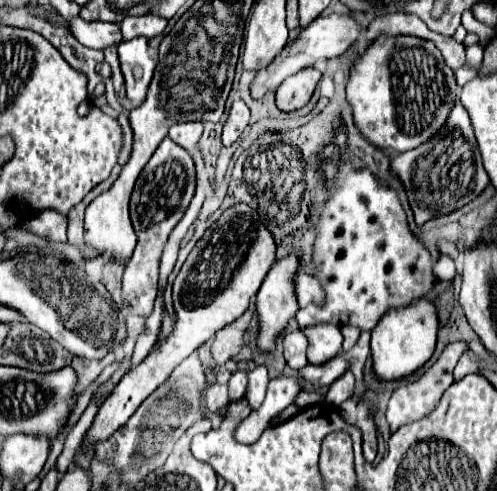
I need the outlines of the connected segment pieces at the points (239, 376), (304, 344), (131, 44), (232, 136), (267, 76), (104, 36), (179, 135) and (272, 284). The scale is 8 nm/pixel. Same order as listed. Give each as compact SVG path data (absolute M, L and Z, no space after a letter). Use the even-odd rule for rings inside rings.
M236 371L230 381L228 381L228 387L230 387L230 401L240 401L246 393L246 383L248 383L248 377L244 371Z
M300 329L284 337L284 357L292 369L302 369L304 365L308 365L306 349L308 349L308 341Z
M136 37L132 41L120 43L118 59L124 75L126 95L132 101L132 105L140 105L144 101L146 89L156 67L156 63L148 55L148 41L144 37Z
M234 101L230 115L228 115L228 121L224 125L224 131L222 131L222 145L230 147L240 137L240 133L246 129L248 121L250 121L250 111L248 111L246 103Z
M322 15L316 21L312 21L306 29L300 31L300 37L290 43L268 67L260 69L250 85L250 97L252 99L260 99L264 97L268 91L276 89L286 77L290 77L292 73L298 73L304 67L314 65L316 61L324 61L324 59L332 59L332 57L340 57L346 53L346 49L358 39L360 35L360 25L352 19L352 15Z
M76 17L72 21L58 19L58 23L68 25L70 33L78 39L78 43L82 43L84 47L90 47L90 49L104 49L110 45L118 45L122 41L118 23L104 23L104 21L88 23L80 17Z
M176 123L176 125L170 127L168 137L170 137L176 145L184 147L186 151L192 151L192 149L196 147L200 135L202 135L202 129L204 129L202 123Z
M292 251L290 255L278 259L272 269L268 271L258 295L256 295L256 307L258 307L258 319L260 319L260 335L258 335L258 347L260 351L270 351L282 333L282 329L288 325L288 321L294 317L298 311L298 301L296 293L292 289L292 277L296 277L298 267L300 267L300 251Z

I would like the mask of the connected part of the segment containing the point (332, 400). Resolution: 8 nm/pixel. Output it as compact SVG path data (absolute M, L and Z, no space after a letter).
M346 371L340 379L336 379L325 395L325 401L333 406L339 406L342 401L354 395L354 375Z

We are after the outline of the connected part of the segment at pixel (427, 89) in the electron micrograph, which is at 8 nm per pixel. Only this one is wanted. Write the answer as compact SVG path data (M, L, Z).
M380 37L366 49L366 53L360 57L360 63L352 67L346 85L356 127L372 145L390 153L410 151L428 141L446 123L456 99L456 89L454 71L444 63L436 45L418 37Z

